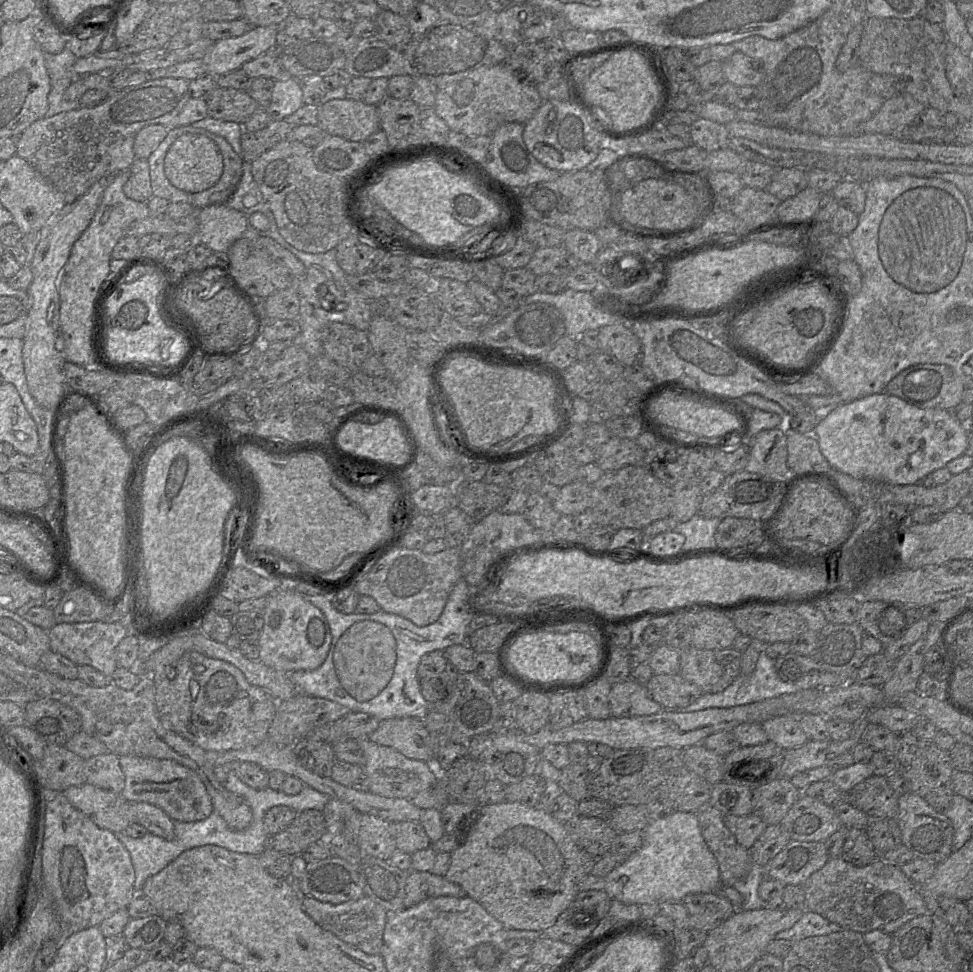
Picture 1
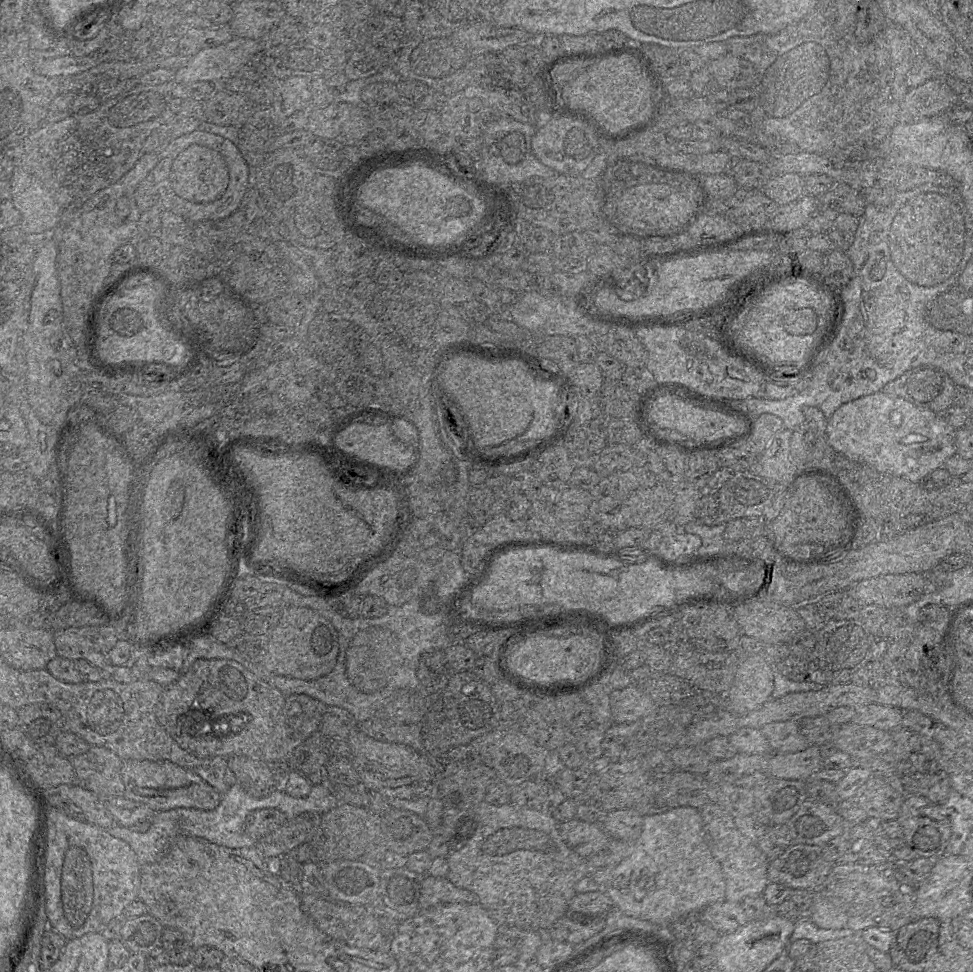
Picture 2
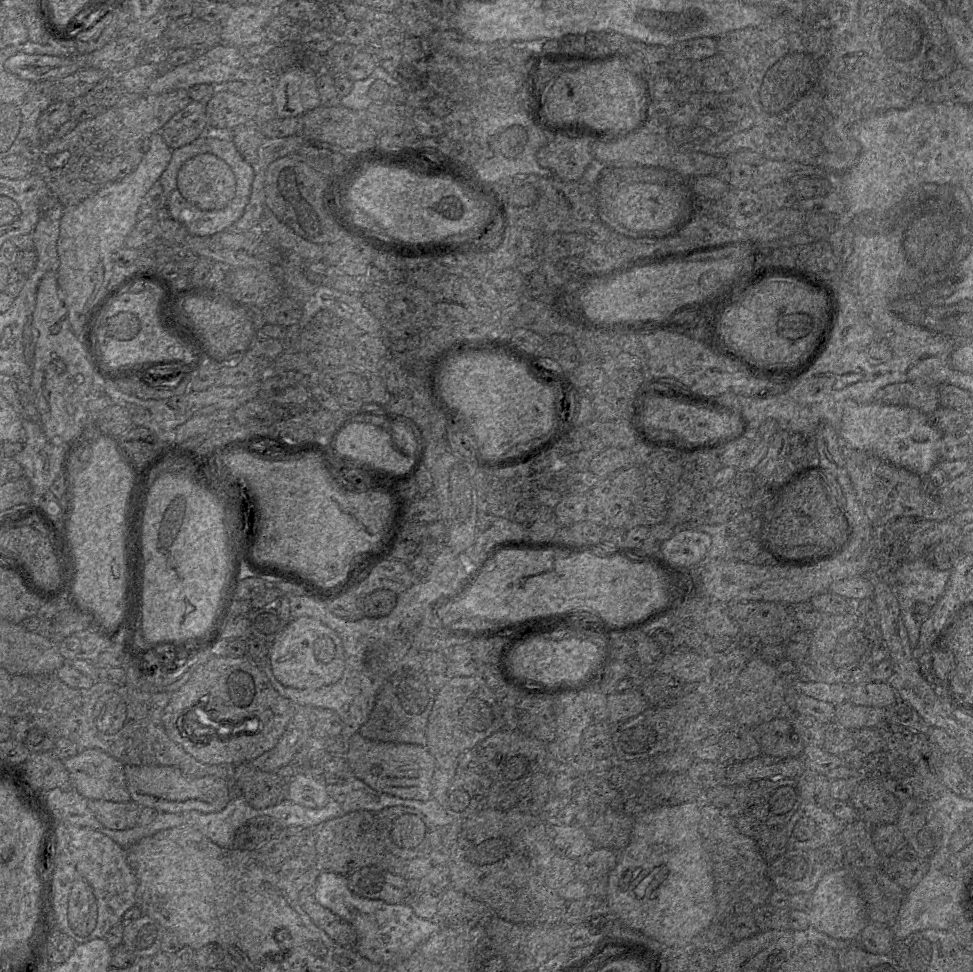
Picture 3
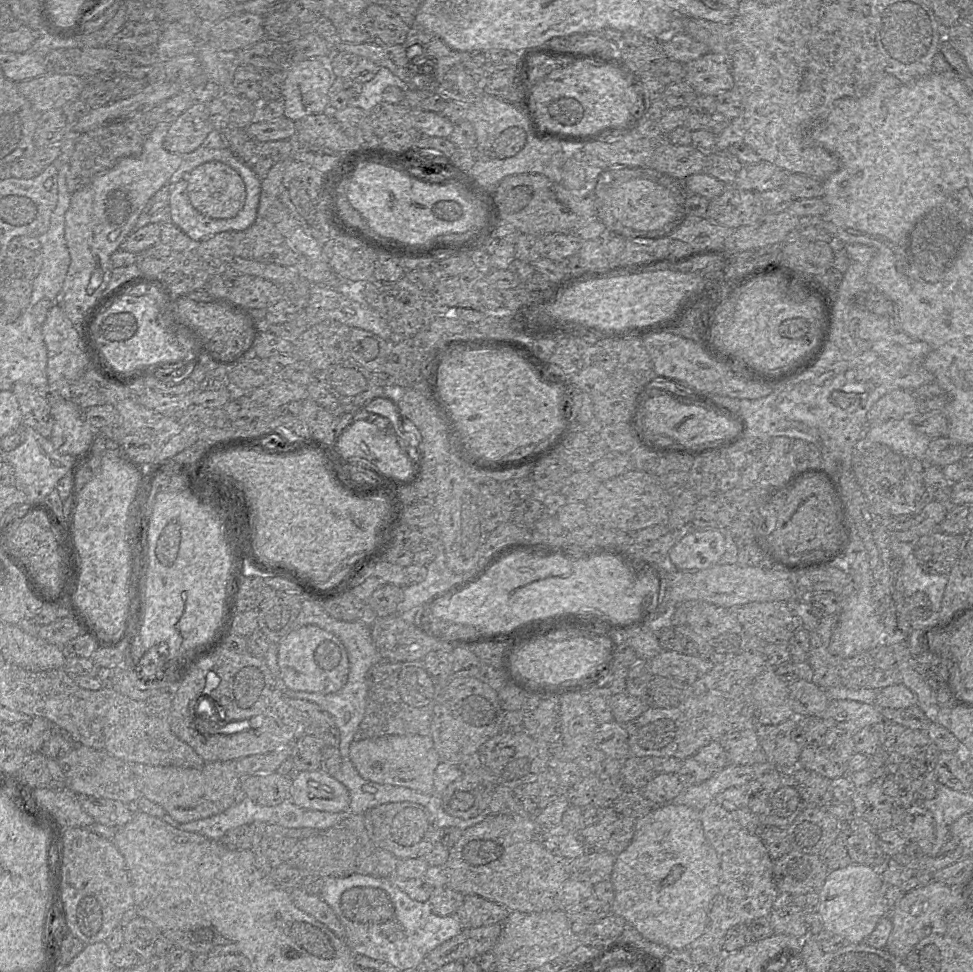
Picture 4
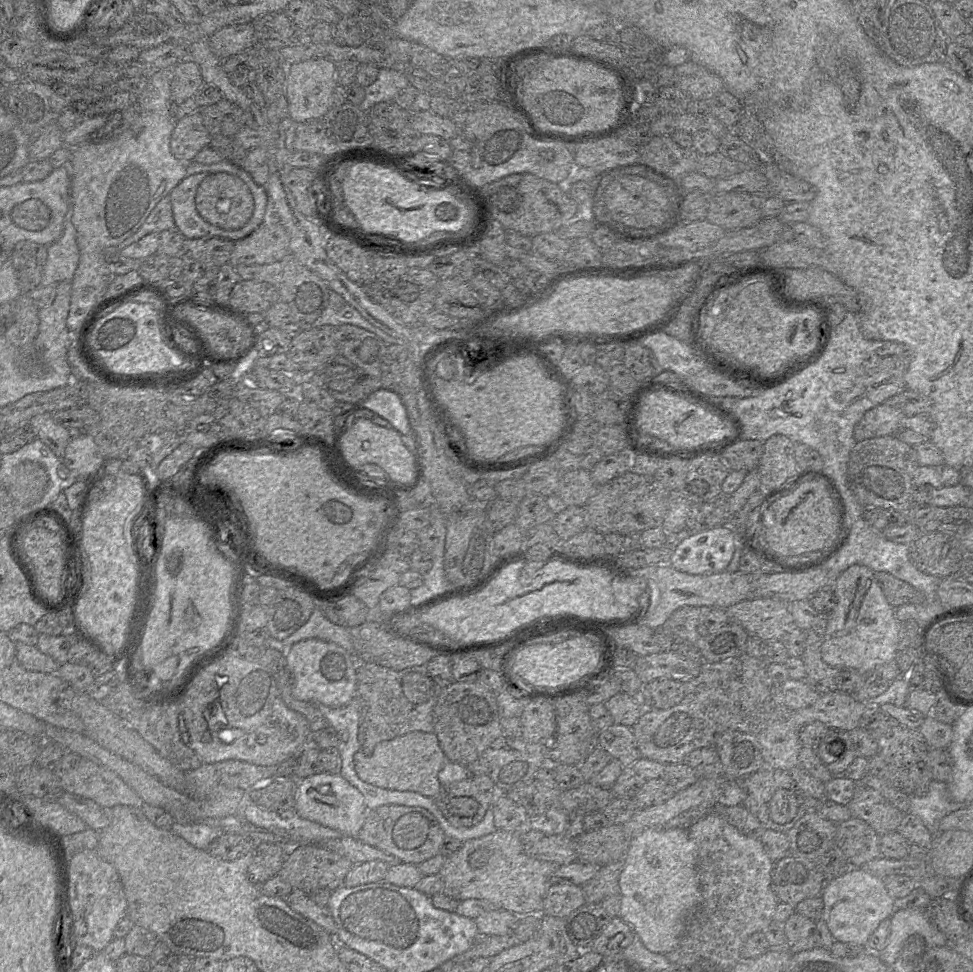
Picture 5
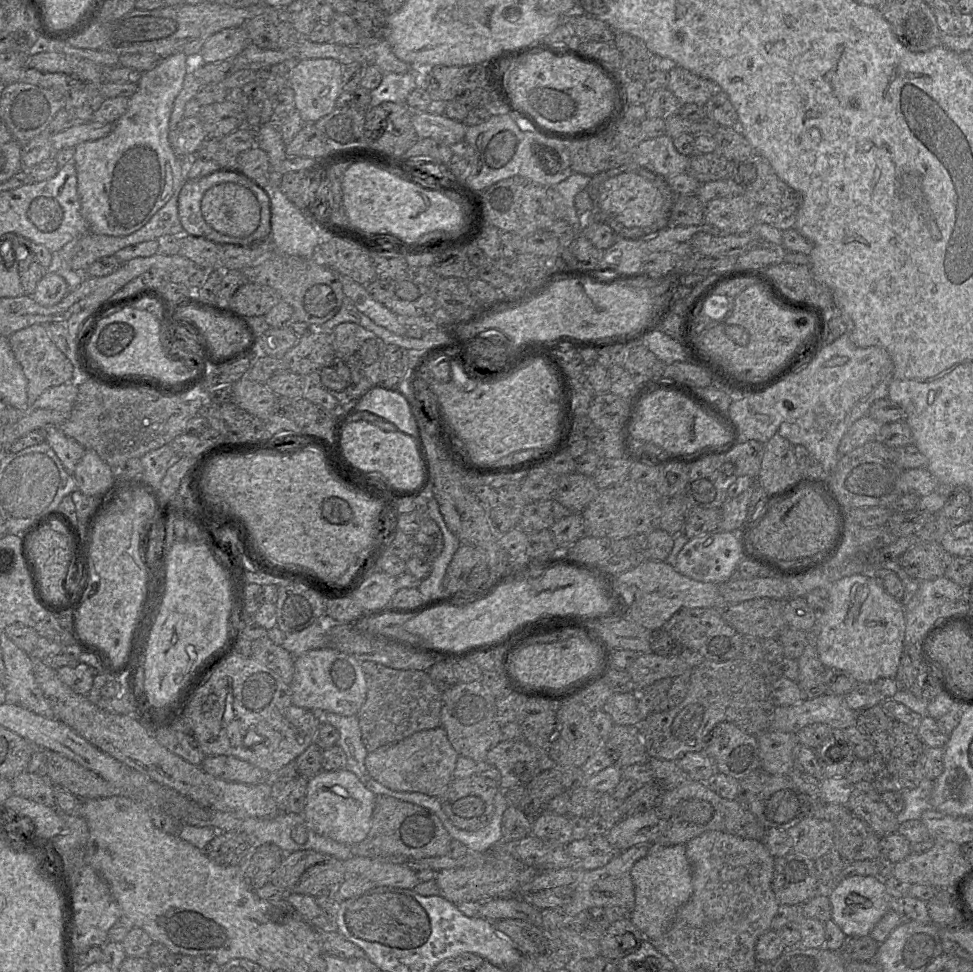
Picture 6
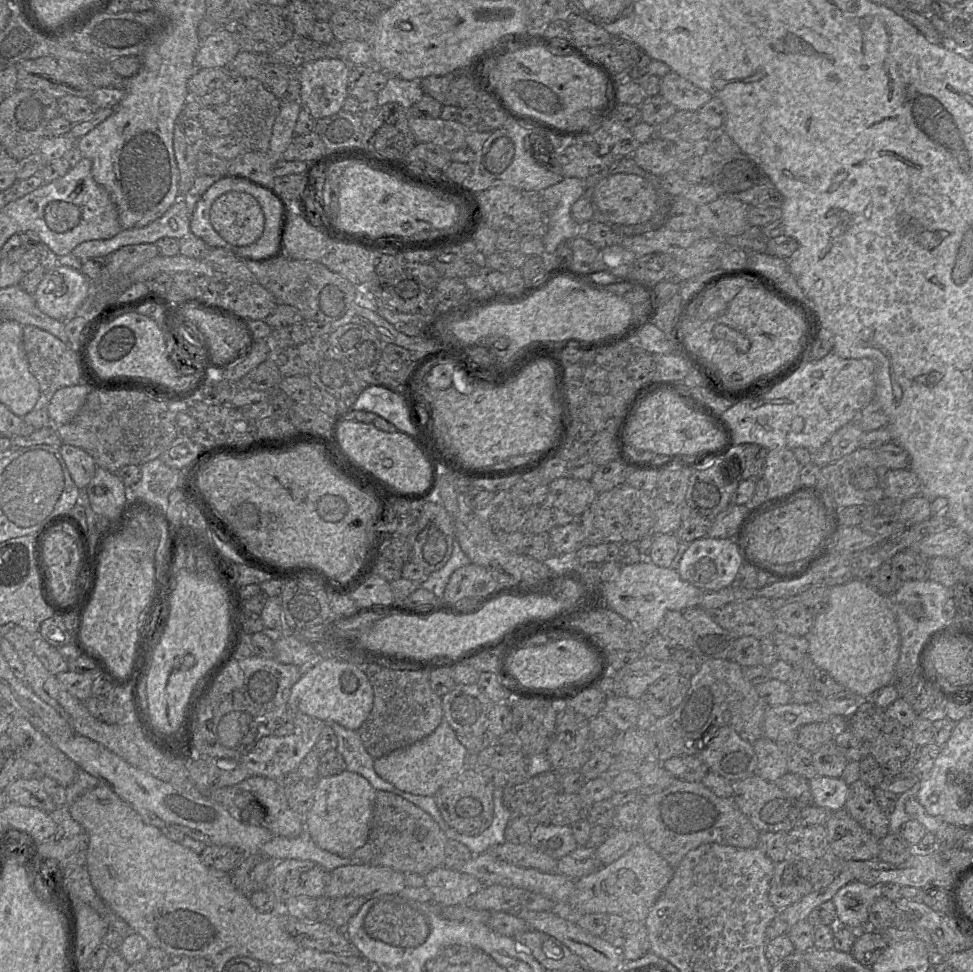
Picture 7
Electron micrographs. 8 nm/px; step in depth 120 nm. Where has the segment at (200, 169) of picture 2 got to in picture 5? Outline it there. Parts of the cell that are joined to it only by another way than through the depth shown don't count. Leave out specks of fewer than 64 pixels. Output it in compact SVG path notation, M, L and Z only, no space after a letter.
M225 172L207 175L197 188L195 206L199 215L208 223L227 231L238 230L245 226L254 212L254 198L238 176Z

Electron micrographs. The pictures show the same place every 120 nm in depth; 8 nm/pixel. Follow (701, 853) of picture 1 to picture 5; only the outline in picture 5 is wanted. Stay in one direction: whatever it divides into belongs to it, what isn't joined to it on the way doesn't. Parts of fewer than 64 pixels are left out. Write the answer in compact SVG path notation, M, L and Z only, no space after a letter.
M648 828L631 837L619 876L619 918L629 924L644 946L667 954L675 950L692 912L702 902L698 847L686 828Z

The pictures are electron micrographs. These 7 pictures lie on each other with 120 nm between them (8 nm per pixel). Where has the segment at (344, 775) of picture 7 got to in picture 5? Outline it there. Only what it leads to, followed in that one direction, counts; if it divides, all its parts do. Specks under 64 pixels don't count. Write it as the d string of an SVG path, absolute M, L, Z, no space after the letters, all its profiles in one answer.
M320 771L298 780L295 811L307 820L337 830L342 835L357 837L368 810L362 793L340 774Z

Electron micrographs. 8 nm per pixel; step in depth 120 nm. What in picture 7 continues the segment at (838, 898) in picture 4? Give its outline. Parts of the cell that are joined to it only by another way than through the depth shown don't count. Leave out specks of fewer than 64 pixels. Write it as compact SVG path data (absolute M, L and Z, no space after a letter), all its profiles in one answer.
M853 881L838 890L833 898L837 913L836 926L861 931L867 927L869 909L878 897L878 889Z

